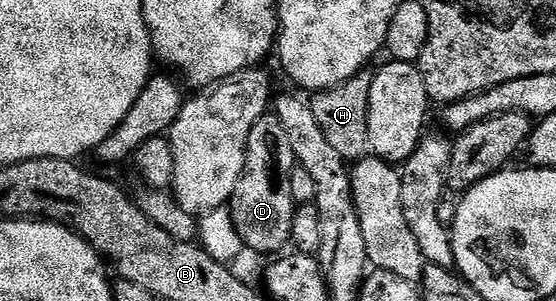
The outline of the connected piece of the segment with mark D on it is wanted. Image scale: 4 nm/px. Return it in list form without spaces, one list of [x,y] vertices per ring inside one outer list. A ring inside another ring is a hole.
[[[267,111],[260,119],[256,119],[256,127],[252,127],[252,132],[248,135],[244,171],[228,202],[232,223],[247,250],[255,249],[258,253],[278,255],[290,245],[296,208],[292,199],[294,168],[296,162],[292,155],[292,143],[280,124],[280,119],[273,111]]]

